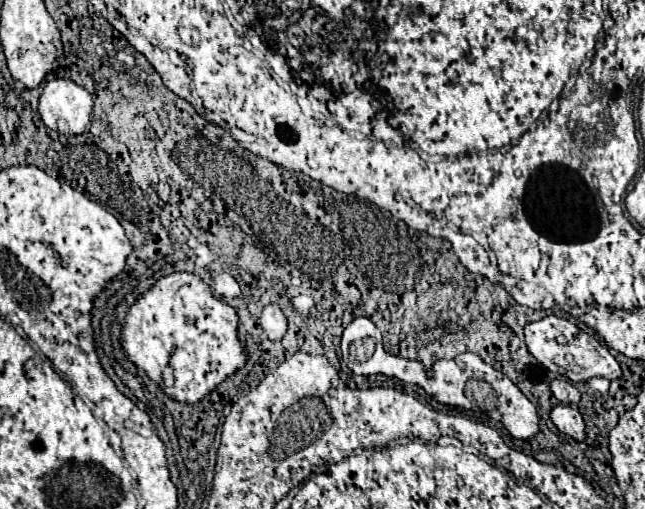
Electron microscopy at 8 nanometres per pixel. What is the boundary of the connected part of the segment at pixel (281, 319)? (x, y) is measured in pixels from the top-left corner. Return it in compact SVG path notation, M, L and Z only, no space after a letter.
M269 304L263 308L259 324L265 330L269 340L281 340L283 334L287 332L287 318L279 310L279 306L275 306L275 304Z

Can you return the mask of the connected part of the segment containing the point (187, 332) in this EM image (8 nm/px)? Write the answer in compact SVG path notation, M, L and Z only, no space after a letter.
M175 272L159 280L131 306L123 322L121 346L125 356L157 382L165 366L171 366L175 384L167 394L193 404L247 362L245 346L237 338L237 326L237 312L215 298L199 276Z

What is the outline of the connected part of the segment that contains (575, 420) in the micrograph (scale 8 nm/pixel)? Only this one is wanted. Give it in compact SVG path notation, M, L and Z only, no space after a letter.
M559 404L551 410L551 422L557 426L559 434L569 436L577 442L585 440L585 422L581 412L577 408Z

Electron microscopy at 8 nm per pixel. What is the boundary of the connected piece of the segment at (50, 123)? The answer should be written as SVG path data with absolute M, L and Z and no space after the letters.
M53 78L45 84L39 98L39 114L47 128L77 136L91 128L93 98L91 94L67 78Z

